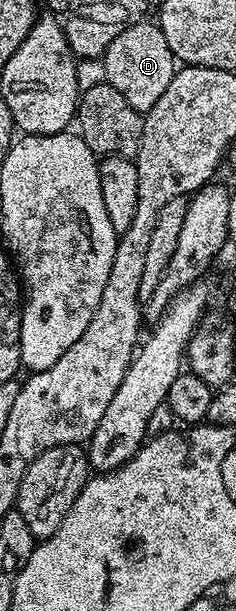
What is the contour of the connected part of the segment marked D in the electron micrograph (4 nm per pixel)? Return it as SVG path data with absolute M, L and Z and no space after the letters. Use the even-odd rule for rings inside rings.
M142 21L125 27L115 41L106 49L105 82L123 93L127 105L139 112L147 112L167 90L175 72L175 60L171 53L171 45L167 45L167 37L163 37L160 26L156 22Z

